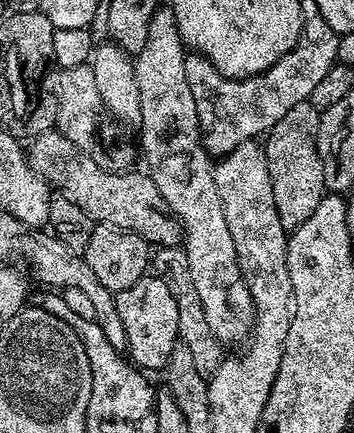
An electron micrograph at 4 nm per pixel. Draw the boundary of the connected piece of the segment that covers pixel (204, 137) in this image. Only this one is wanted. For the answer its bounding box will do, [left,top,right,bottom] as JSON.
[186,31,337,159]

